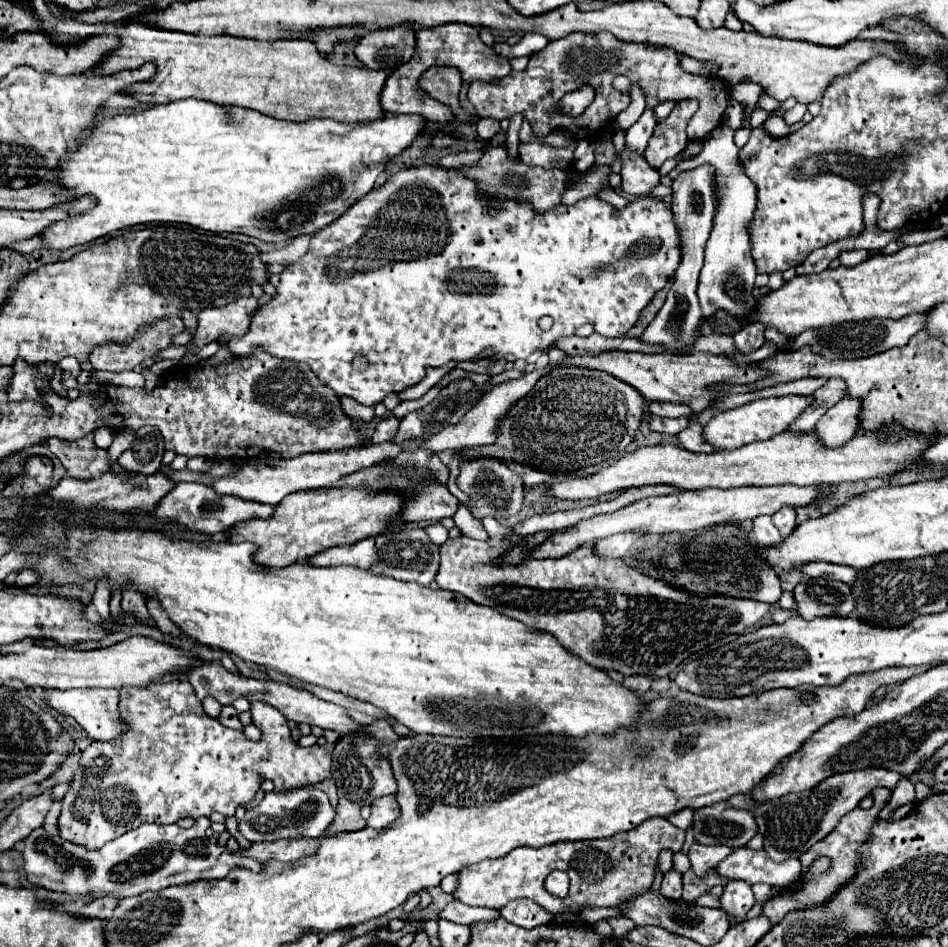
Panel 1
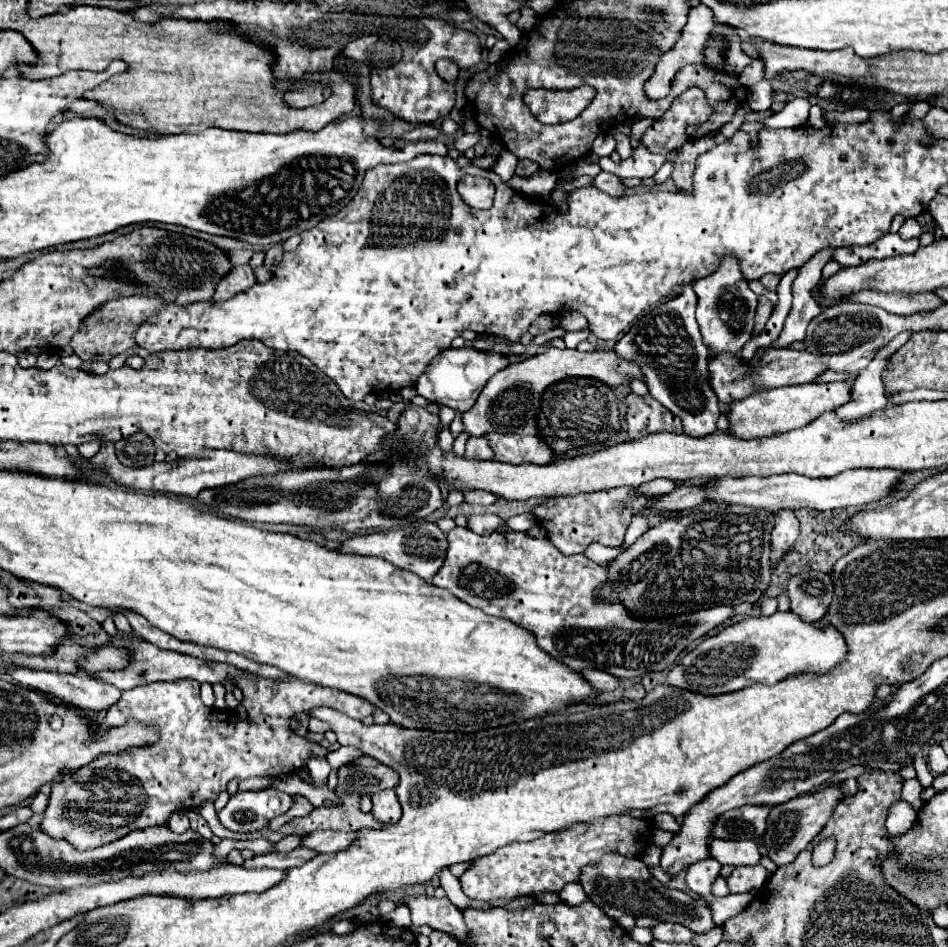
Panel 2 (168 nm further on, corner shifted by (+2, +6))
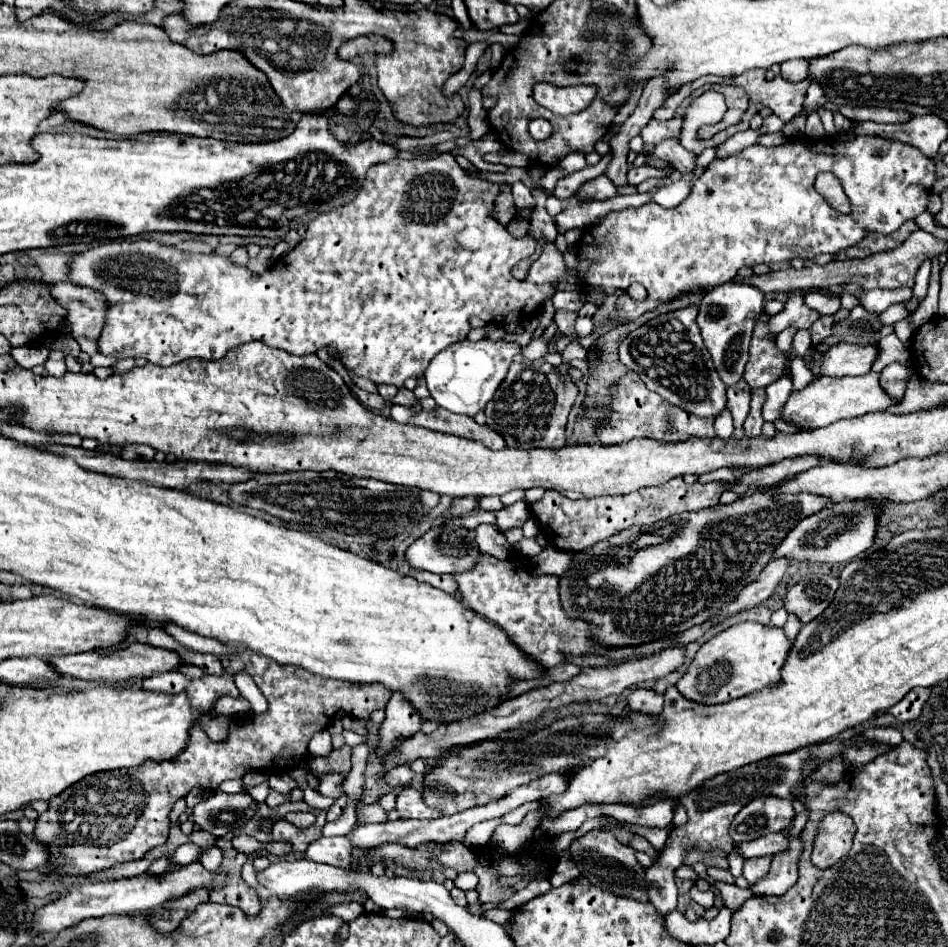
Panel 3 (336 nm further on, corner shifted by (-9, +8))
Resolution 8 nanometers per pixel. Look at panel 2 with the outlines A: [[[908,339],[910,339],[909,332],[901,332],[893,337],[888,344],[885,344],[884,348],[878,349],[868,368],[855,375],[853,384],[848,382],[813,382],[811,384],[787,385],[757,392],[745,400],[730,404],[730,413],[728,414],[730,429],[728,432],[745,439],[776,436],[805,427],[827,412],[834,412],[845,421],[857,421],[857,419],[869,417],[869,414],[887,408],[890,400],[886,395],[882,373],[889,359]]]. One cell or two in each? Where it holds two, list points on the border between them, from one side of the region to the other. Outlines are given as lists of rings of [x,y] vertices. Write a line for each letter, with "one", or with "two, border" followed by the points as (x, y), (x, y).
A: two, border (852, 384), (850, 399), (833, 411)

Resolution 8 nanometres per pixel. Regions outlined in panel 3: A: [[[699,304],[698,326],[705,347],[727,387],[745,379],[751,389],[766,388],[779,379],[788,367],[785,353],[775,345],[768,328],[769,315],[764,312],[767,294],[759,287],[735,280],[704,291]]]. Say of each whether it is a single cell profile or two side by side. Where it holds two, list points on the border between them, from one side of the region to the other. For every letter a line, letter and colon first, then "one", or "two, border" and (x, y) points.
A: two, border (764, 312), (755, 323), (751, 334), (743, 378)

